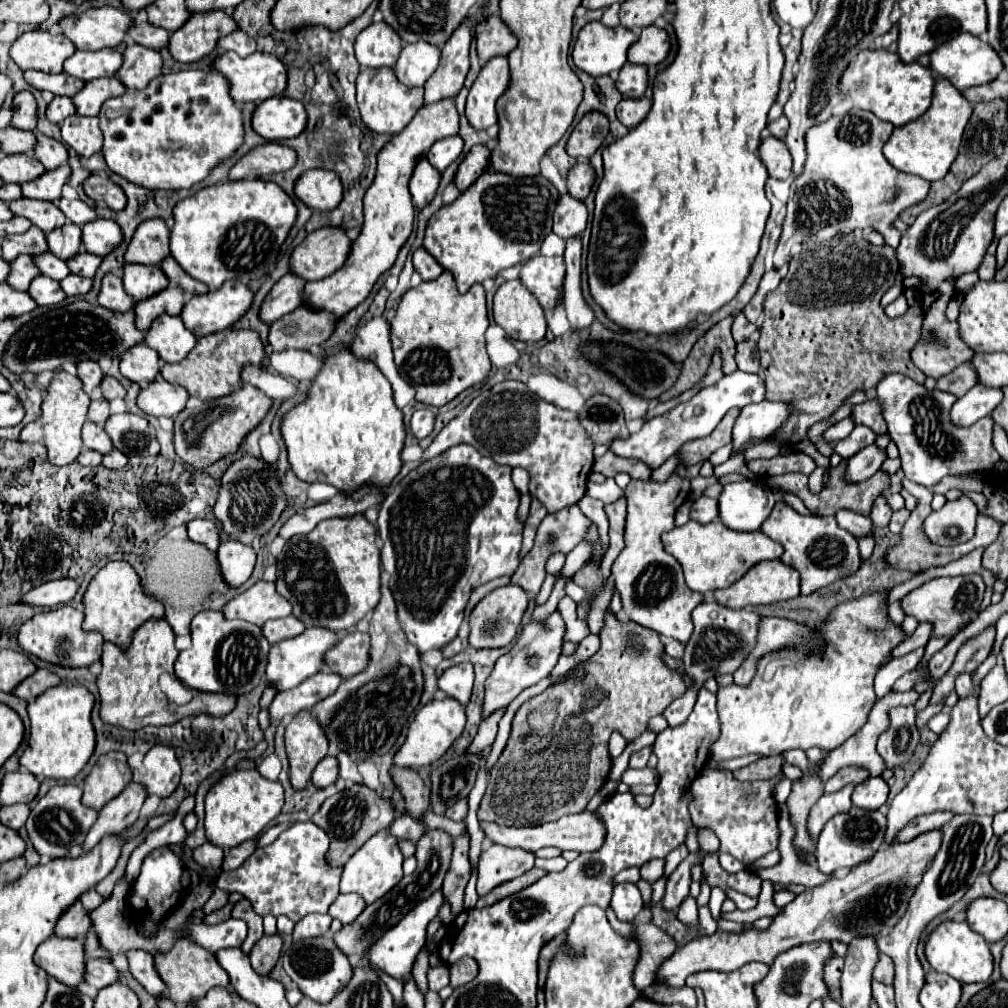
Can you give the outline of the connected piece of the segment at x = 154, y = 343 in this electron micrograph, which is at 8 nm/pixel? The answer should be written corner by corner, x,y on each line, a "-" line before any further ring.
162,315
152,323
152,331
148,331
144,343
158,351
164,363
178,363
186,359
186,355
194,349
196,337
184,327
180,317

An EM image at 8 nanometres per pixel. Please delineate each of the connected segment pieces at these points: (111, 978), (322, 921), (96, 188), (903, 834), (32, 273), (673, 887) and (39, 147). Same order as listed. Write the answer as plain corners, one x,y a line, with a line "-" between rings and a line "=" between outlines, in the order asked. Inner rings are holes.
86,959
86,975
84,983
102,989
110,983
118,981
118,969
108,959
=
322,913
306,915
302,921
298,921
298,923
296,923
294,939
326,935
326,933
330,931
330,923
332,923
332,917
330,917
330,915
322,915
=
104,175
88,177
88,181
84,181
84,191
90,199
96,203
106,203
106,207
112,211
122,211
126,207
124,191
=
936,811
930,815
920,815
918,819
912,819
908,825
904,825
904,829
900,829
894,837
894,843
904,843
904,841
912,841
916,835
922,835
926,831
932,829
940,829
944,823
948,823
954,817
952,811
=
20,255
20,259
14,259
10,265
12,265
12,277
8,277
8,283
18,291
28,291
32,279
40,275
40,269
36,267
34,259
30,255
=
688,855
680,867
668,877
666,883
666,893
662,899
662,907
666,911
676,911
680,907
680,903
688,897
688,887
690,887
690,867
698,863
696,855
=
38,135
38,143
36,143
34,155
36,155
36,159
38,159
48,171
52,171
52,169
68,163
68,151
66,151
66,147
64,147
60,141
48,139
48,137
44,137
44,135

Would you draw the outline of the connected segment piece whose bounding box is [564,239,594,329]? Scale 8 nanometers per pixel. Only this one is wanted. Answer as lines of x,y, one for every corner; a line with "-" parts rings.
568,239
566,243
566,279
564,279
564,305
568,313
568,321
572,327
582,329
594,321
594,311
586,305
582,289
580,289
580,239

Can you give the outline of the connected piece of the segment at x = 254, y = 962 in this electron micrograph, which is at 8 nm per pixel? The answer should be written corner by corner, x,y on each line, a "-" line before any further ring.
264,935
250,951
248,959
252,969
258,975
268,975
272,971
272,967
276,965
278,957
280,957
280,949
282,949
282,939
280,935

